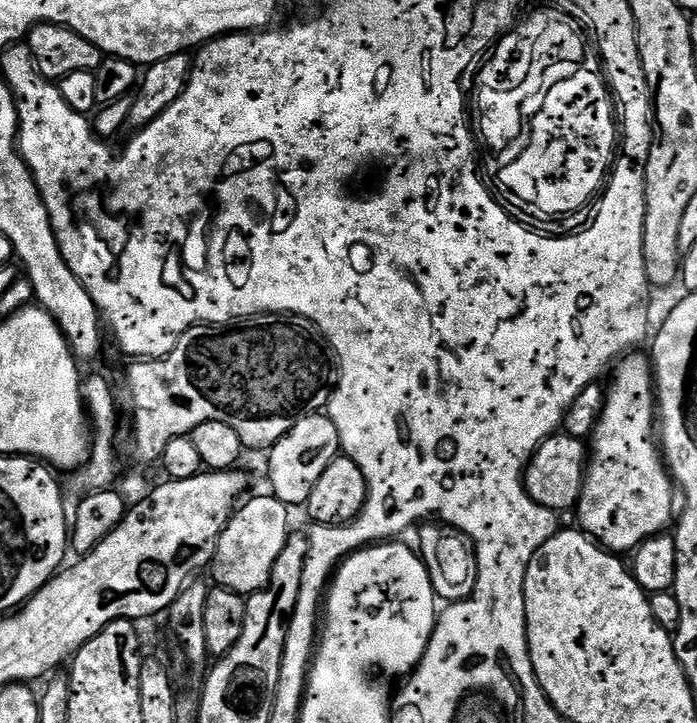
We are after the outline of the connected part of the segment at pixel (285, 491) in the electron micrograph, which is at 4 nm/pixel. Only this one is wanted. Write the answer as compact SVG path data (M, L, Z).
M313 414L302 418L267 453L271 495L287 506L307 505L310 490L314 490L314 485L318 478L322 478L326 466L330 466L330 462L341 455L341 452L338 430L334 430L334 422L330 417L326 414Z

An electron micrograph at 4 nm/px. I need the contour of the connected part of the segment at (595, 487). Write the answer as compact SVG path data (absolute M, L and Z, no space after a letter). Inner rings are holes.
M629 354L615 365L611 373L612 385L607 385L606 395L604 398L604 407L600 410L600 418L596 421L596 428L592 431L590 437L590 455L584 473L584 495L580 498L578 513L580 512L579 527L585 533L590 534L591 539L595 540L601 548L613 554L631 553L640 547L643 540L648 540L652 536L661 535L668 523L671 525L672 520L672 488L674 492L674 481L666 467L666 461L662 455L661 445L658 443L658 405L656 403L656 393L654 391L654 369L650 363L649 357L636 356L640 354Z

